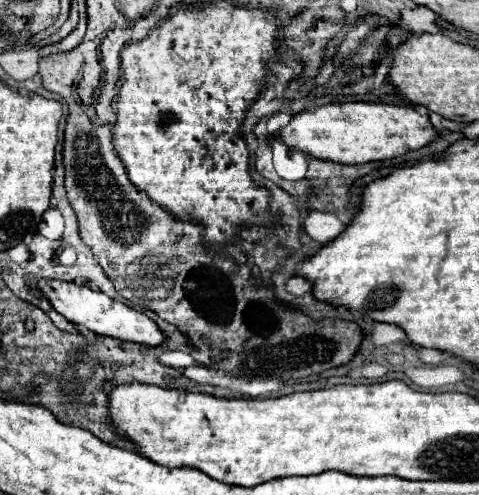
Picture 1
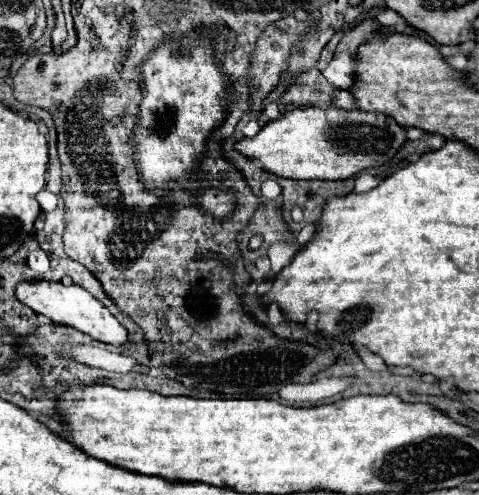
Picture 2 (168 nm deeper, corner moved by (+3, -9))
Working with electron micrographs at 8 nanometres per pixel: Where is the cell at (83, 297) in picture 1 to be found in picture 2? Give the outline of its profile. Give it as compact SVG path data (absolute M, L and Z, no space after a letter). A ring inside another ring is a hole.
M31 280L31 282L21 282L15 290L17 298L27 304L29 308L33 308L37 314L43 314L47 318L51 318L55 324L63 324L63 326L71 326L87 336L91 336L97 342L103 344L115 344L121 346L129 340L129 332L125 326L119 324L119 320L97 300L93 298L89 292L85 292L81 286L77 284L61 284L61 282L47 282L47 280Z

